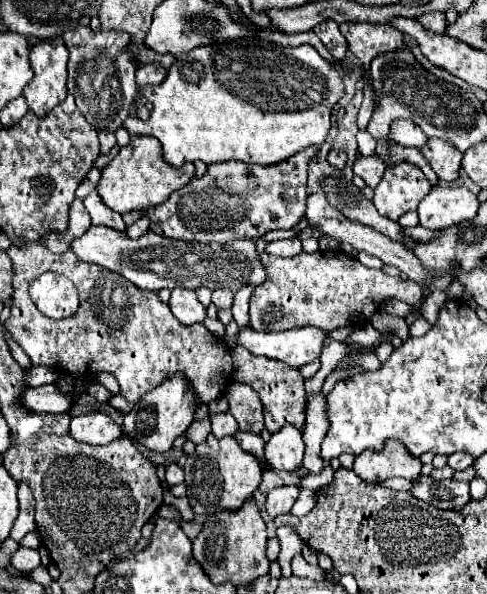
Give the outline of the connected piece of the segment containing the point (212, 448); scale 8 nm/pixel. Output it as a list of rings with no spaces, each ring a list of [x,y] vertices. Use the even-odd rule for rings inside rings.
[[[209,434],[205,442],[197,444],[197,450],[187,456],[183,470],[191,508],[195,514],[203,516],[215,512],[217,506],[239,510],[239,506],[257,490],[263,474],[259,460],[255,460],[255,456],[251,456],[249,452],[243,452],[233,436],[215,438],[213,434]]]

